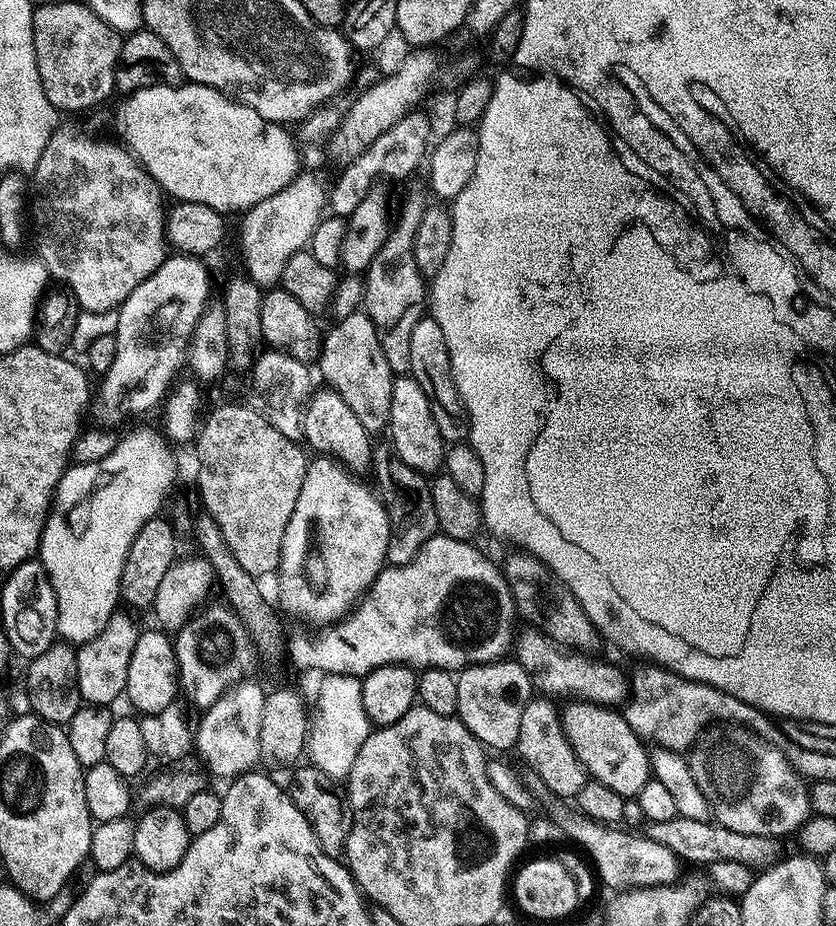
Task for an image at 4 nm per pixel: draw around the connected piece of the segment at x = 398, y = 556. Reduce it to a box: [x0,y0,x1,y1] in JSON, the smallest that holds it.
[370,442,438,564]

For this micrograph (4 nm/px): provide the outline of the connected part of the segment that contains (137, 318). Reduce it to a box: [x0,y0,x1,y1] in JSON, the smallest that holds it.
[98,255,212,412]

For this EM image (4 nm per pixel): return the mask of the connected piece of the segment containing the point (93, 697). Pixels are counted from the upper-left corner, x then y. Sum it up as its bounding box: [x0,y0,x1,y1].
[76,610,141,706]

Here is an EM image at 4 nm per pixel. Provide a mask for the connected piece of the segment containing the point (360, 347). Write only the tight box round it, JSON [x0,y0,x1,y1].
[318,310,394,434]

